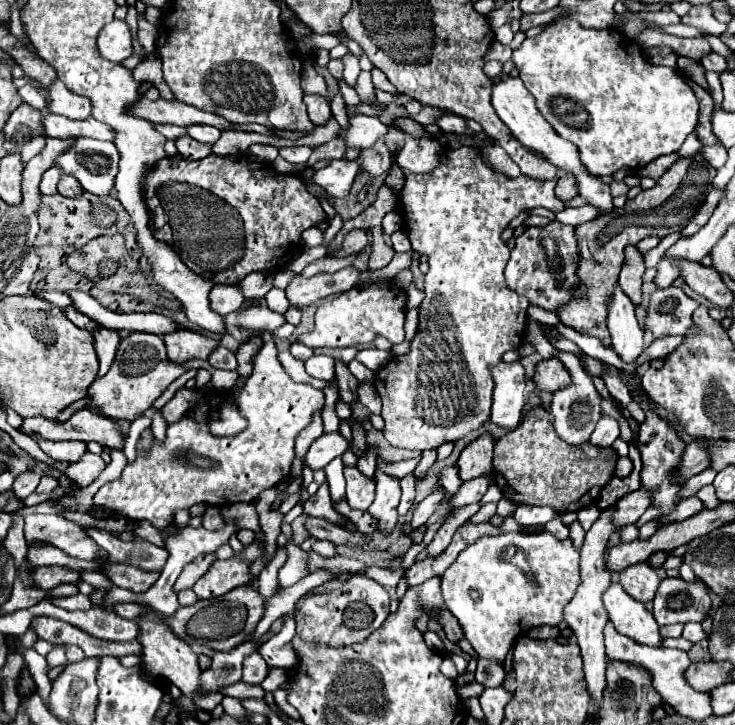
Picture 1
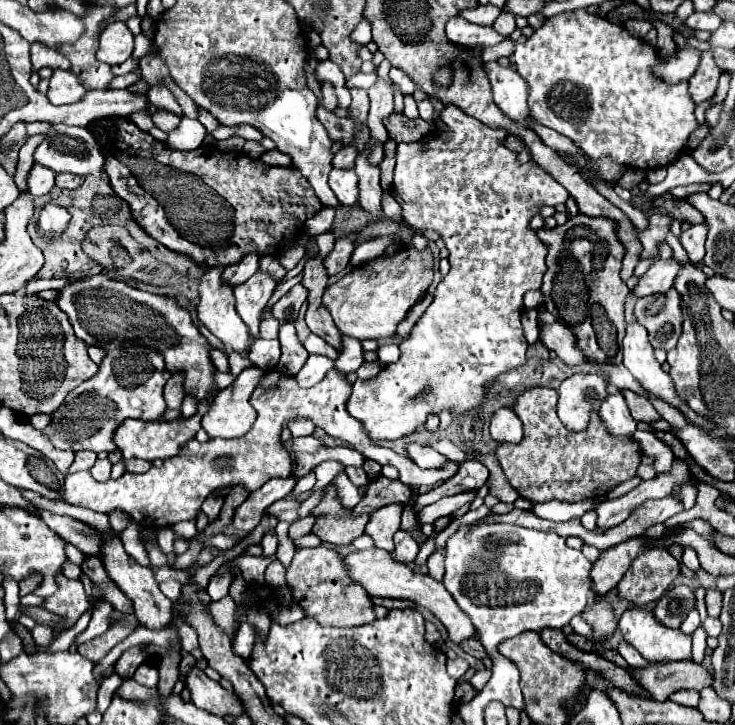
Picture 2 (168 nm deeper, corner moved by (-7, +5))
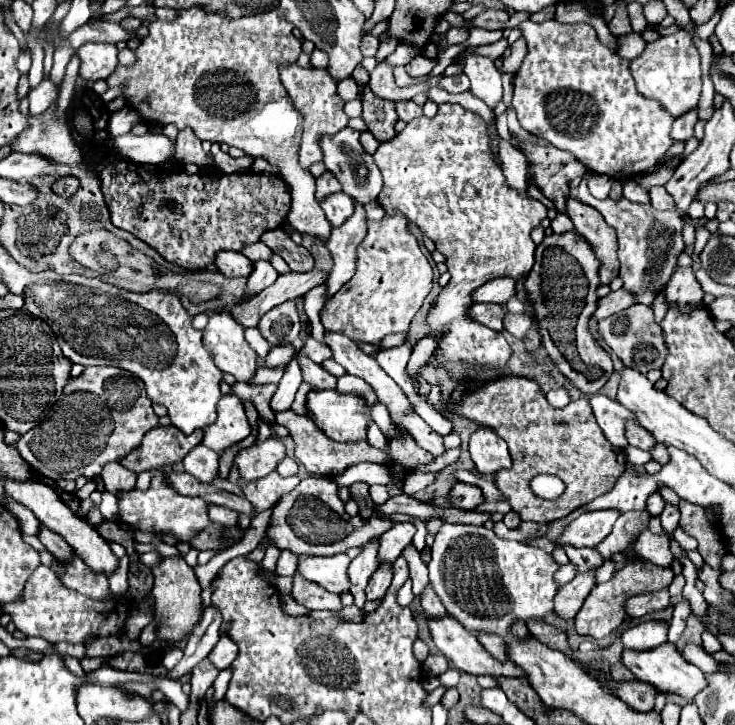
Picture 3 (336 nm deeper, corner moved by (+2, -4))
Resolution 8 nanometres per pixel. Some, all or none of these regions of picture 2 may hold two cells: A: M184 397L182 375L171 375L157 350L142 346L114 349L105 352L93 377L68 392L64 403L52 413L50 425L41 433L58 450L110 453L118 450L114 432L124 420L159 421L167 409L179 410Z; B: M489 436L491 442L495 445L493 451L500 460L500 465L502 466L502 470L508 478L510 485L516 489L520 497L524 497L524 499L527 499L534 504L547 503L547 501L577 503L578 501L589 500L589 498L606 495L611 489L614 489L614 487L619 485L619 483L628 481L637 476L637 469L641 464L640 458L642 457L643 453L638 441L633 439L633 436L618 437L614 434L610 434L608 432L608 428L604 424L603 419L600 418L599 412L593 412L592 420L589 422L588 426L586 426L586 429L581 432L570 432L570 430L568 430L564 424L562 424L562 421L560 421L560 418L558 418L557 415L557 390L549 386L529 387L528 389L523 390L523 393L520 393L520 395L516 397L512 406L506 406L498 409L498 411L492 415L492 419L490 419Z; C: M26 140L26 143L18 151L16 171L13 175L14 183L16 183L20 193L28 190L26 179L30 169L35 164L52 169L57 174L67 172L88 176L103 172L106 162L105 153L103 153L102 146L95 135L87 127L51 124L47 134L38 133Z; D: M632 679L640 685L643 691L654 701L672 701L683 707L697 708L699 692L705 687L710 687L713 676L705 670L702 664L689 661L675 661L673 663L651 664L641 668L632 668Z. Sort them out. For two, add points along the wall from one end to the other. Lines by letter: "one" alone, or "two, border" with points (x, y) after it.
A: two, border (171, 375), (162, 387), (163, 400), (167, 408)
B: two, border (511, 406), (511, 409), (521, 422), (522, 438), (516, 443), (501, 442), (495, 445)
C: two, border (45, 134), (45, 137), (33, 151), (33, 160), (36, 163)
D: two, border (698, 692), (692, 689), (681, 688), (676, 690), (669, 699)

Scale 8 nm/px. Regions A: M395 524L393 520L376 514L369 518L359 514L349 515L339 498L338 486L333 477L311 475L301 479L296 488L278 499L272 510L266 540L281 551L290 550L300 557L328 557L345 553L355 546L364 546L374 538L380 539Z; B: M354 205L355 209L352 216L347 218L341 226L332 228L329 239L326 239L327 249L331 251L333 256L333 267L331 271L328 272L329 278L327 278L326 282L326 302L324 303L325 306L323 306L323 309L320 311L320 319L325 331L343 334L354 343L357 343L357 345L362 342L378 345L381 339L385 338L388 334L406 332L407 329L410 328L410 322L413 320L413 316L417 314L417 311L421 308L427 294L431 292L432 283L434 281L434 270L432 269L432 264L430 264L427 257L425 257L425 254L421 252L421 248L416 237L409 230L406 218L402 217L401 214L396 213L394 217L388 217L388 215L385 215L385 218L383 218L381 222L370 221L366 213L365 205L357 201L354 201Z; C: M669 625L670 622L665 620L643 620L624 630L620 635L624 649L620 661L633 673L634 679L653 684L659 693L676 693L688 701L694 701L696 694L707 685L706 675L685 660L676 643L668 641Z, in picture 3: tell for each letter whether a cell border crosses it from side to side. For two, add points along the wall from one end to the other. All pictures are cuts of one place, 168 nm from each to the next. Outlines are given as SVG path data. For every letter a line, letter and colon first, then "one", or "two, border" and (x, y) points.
A: one
B: two, border (370, 221), (364, 238), (356, 248), (354, 273), (326, 299)
C: two, border (667, 641), (645, 650), (624, 649)

